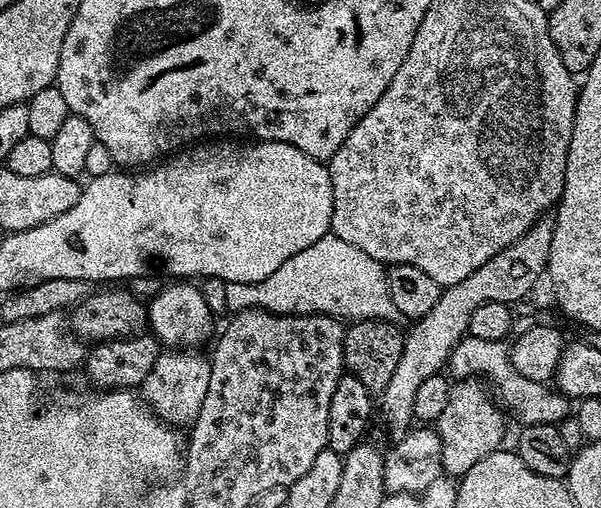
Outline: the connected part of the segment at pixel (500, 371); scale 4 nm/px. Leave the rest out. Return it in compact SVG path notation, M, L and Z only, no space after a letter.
M466 335L452 350L446 369L456 379L486 379L487 384L494 390L499 404L509 414L514 413L520 417L521 426L559 425L561 421L573 416L573 402L559 389L543 381L526 379L526 375L518 375L518 371L514 371L510 345L507 340L478 339Z

